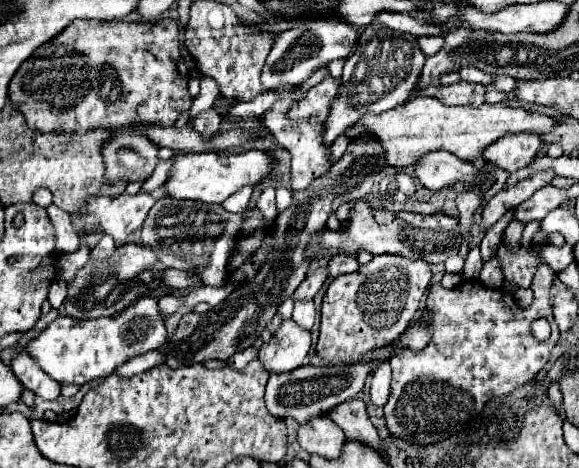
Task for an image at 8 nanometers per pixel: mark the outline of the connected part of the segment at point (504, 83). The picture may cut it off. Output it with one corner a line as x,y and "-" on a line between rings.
495,74
495,76
493,76
493,82
491,82
491,86
499,88
501,92
509,92
509,90
513,90
513,86
515,86
515,78
509,78
509,76
499,76
499,74

